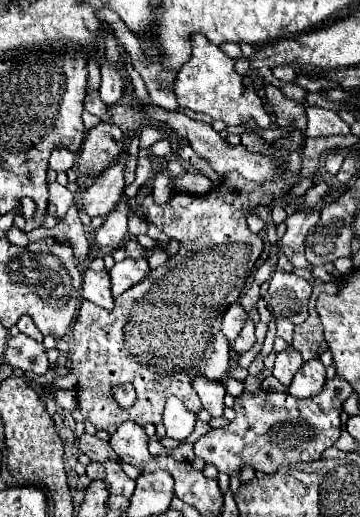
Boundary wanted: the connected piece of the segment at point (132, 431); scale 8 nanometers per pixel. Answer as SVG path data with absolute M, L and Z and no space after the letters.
M131 420L123 422L123 424L117 428L117 432L111 436L111 448L115 450L115 454L117 454L125 464L133 464L133 466L141 468L143 472L153 472L153 464L157 464L157 456L151 456L149 450L147 450L147 434L145 434L145 430L143 430L139 424L131 422Z

